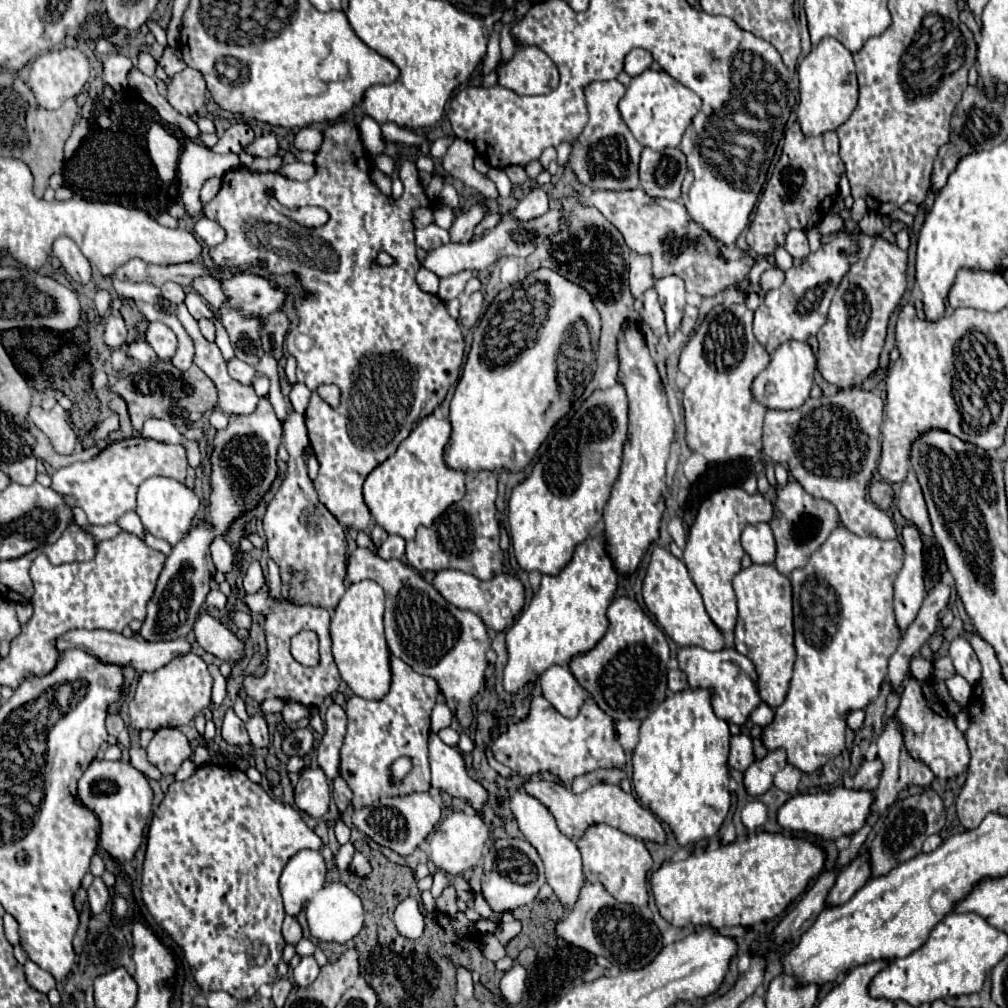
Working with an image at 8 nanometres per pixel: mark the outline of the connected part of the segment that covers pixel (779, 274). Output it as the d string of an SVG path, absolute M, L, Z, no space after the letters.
M766 270L762 272L762 288L772 290L778 288L784 282L784 272L782 270Z

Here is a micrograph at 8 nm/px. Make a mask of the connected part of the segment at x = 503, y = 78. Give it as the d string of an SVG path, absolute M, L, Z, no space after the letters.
M516 44L516 54L508 64L498 64L498 84L514 90L516 94L548 94L558 86L556 64L536 46Z

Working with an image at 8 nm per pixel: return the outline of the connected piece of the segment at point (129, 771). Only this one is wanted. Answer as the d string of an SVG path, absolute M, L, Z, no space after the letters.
M94 760L78 782L78 798L100 820L100 846L116 860L132 860L142 844L152 810L154 794L148 778L130 762Z

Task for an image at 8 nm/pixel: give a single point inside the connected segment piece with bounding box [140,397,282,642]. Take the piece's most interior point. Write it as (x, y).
(243, 461)

